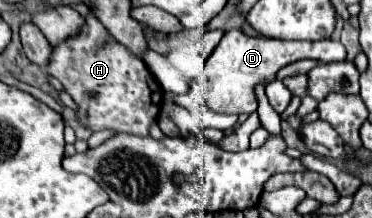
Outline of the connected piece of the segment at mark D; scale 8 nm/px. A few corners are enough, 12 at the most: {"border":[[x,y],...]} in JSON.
{"border":[[223,34],[203,70],[207,104],[257,110],[255,84],[303,58],[339,62],[337,40]]}

